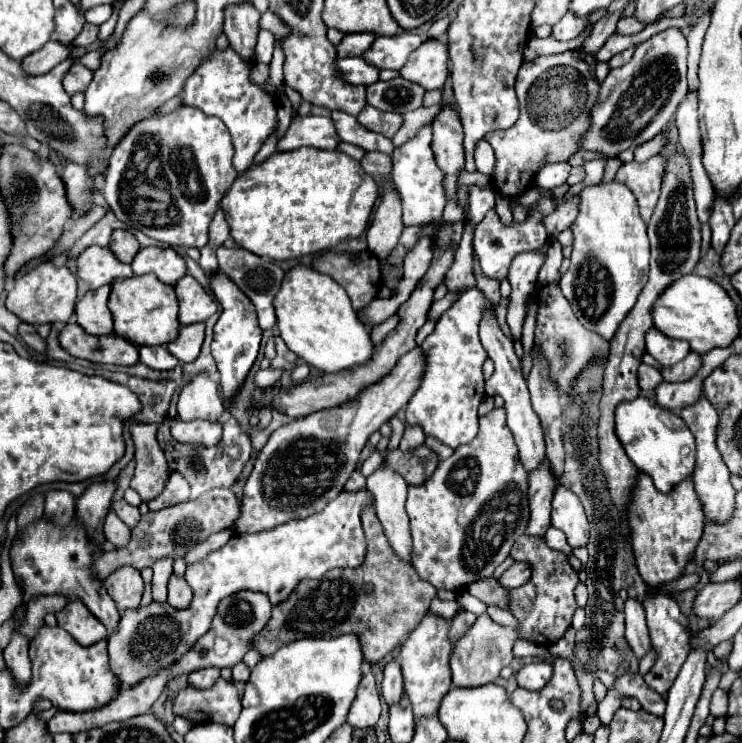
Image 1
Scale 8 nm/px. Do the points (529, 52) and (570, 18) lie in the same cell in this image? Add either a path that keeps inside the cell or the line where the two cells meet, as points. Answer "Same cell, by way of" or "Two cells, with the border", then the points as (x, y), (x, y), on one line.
Two cells, with the border (552, 35), (557, 40), (567, 41), (578, 37), (578, 35), (580, 35), (580, 33), (583, 33), (584, 29), (587, 27)

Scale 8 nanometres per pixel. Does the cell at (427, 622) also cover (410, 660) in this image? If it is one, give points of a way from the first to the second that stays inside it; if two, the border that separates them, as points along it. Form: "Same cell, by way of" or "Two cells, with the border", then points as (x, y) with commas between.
Same cell, by way of (416, 658)

